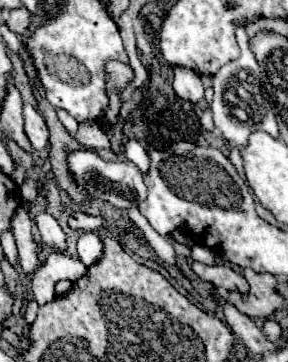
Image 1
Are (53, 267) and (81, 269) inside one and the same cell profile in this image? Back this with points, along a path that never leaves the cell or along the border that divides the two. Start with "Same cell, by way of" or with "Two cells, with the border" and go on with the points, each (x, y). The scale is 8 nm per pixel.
Same cell, by way of (67, 267)

